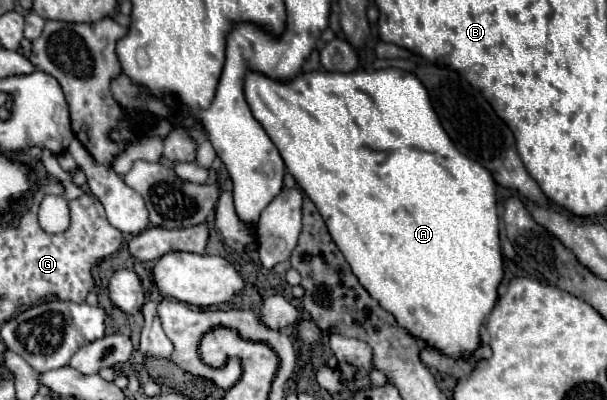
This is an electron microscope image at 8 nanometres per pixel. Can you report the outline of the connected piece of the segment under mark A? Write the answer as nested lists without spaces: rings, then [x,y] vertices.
[[[382,69],[372,73],[352,71],[346,75],[330,71],[312,71],[300,73],[290,83],[278,83],[260,73],[248,73],[244,93],[254,117],[260,121],[260,125],[266,129],[266,133],[278,147],[288,173],[298,181],[304,193],[318,207],[320,215],[326,219],[326,227],[334,243],[340,247],[346,261],[350,263],[350,269],[354,271],[362,287],[366,287],[370,297],[376,299],[382,309],[390,311],[396,317],[398,325],[406,329],[412,337],[422,339],[426,345],[440,351],[442,355],[468,361],[470,355],[480,347],[480,327],[494,309],[494,303],[498,301],[498,285],[504,279],[504,261],[498,235],[500,223],[496,211],[496,185],[490,171],[486,171],[480,163],[474,163],[454,147],[452,139],[442,129],[438,115],[434,113],[432,103],[428,99],[428,91],[422,87],[422,83],[412,73],[402,69]]]

